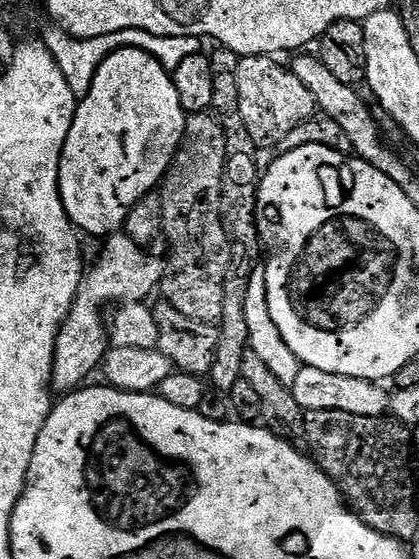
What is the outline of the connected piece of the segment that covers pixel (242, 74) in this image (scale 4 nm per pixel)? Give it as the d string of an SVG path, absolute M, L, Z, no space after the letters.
M243 56L237 61L238 68L232 72L238 87L238 116L247 134L258 144L277 145L284 134L292 134L296 126L309 120L316 112L312 94L308 94L304 82L300 82L289 67L281 68L276 61L268 56Z

